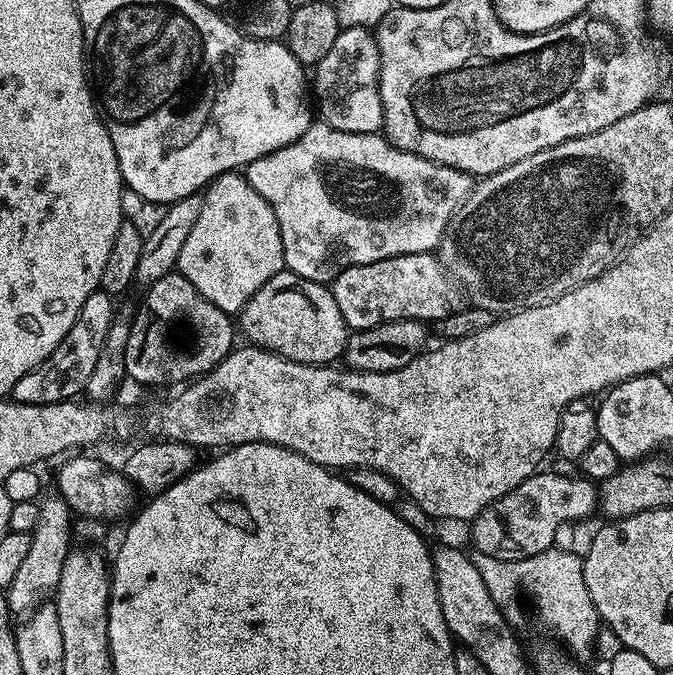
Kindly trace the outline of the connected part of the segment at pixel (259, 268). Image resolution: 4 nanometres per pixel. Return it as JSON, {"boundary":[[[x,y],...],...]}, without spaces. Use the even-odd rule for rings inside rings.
{"boundary":[[[239,171],[223,172],[208,185],[202,196],[202,211],[198,213],[198,222],[194,222],[186,243],[182,245],[182,254],[178,254],[175,271],[184,276],[186,282],[190,282],[190,286],[202,294],[202,298],[214,302],[218,310],[229,314],[239,313],[244,303],[258,290],[262,290],[262,286],[270,282],[274,274],[285,271],[284,246],[278,218],[270,202],[266,202],[266,198],[262,198],[262,194],[250,186],[247,175]]]}

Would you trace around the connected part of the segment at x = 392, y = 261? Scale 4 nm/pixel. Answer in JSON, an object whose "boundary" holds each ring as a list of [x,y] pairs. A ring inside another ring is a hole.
{"boundary":[[[419,252],[382,258],[369,264],[355,264],[338,273],[335,280],[331,281],[330,287],[334,294],[334,302],[338,302],[338,310],[342,310],[342,318],[347,322],[349,329],[359,330],[373,328],[391,320],[435,322],[446,318],[454,310],[452,288],[448,283],[450,277],[440,265],[439,259],[432,252]]]}

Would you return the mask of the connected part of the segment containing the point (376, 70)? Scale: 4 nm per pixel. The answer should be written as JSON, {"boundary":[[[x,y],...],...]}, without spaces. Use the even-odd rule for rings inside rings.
{"boundary":[[[369,29],[341,30],[338,38],[334,38],[334,46],[330,46],[326,58],[315,64],[314,72],[314,100],[318,105],[319,119],[323,123],[354,134],[381,131],[383,110],[380,98],[380,55],[376,37]]]}

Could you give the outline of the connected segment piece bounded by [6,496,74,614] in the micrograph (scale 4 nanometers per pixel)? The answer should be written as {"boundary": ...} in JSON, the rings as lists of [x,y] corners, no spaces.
{"boundary":[[[54,496],[54,498],[45,497],[40,503],[38,522],[35,523],[35,528],[30,534],[31,548],[26,552],[25,561],[18,568],[18,573],[15,575],[11,586],[6,590],[8,594],[9,611],[14,614],[19,614],[25,610],[29,611],[43,596],[44,592],[48,593],[55,589],[59,582],[62,572],[62,566],[72,549],[72,520],[74,521],[74,514],[69,507],[67,501],[61,496]]]}

